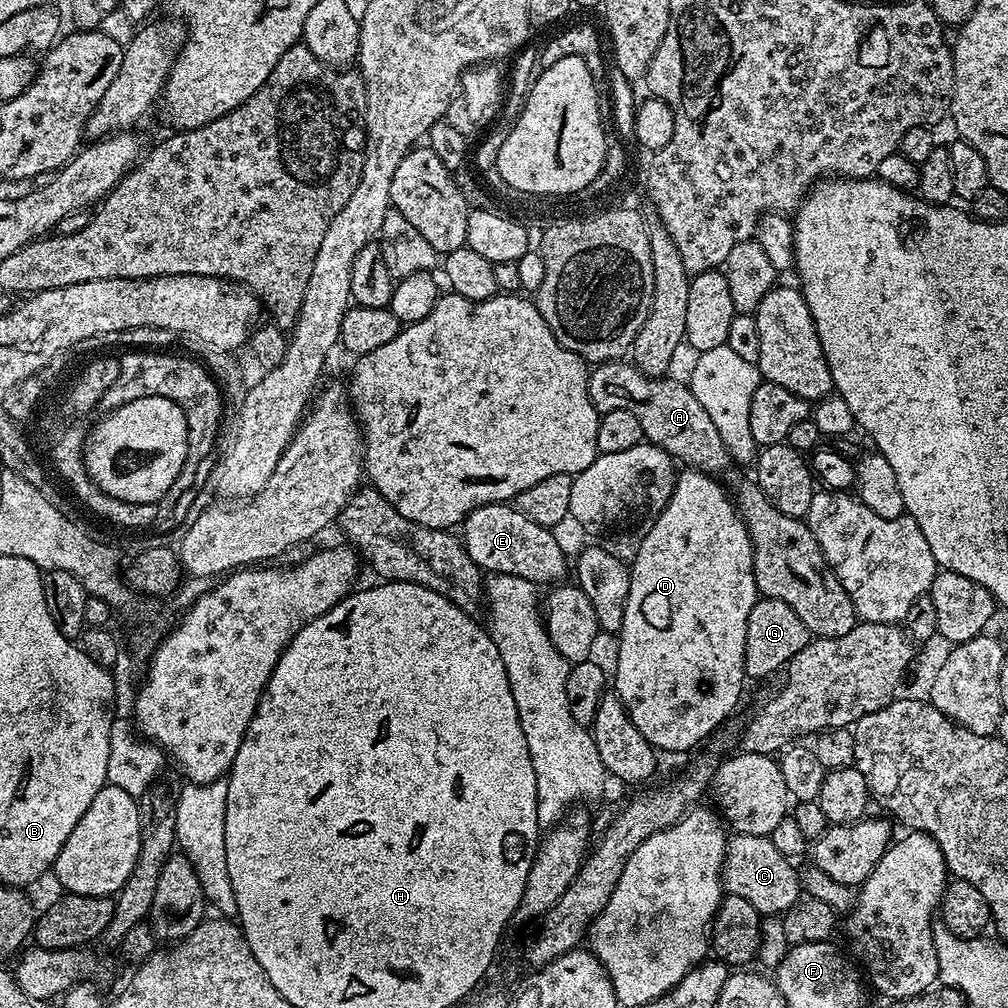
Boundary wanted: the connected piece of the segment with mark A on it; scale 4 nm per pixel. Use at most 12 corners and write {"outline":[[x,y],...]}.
{"outline":[[618,359],[589,371],[597,412],[722,478],[748,525],[756,591],[813,637],[858,622],[807,523],[734,468],[687,383]]}

